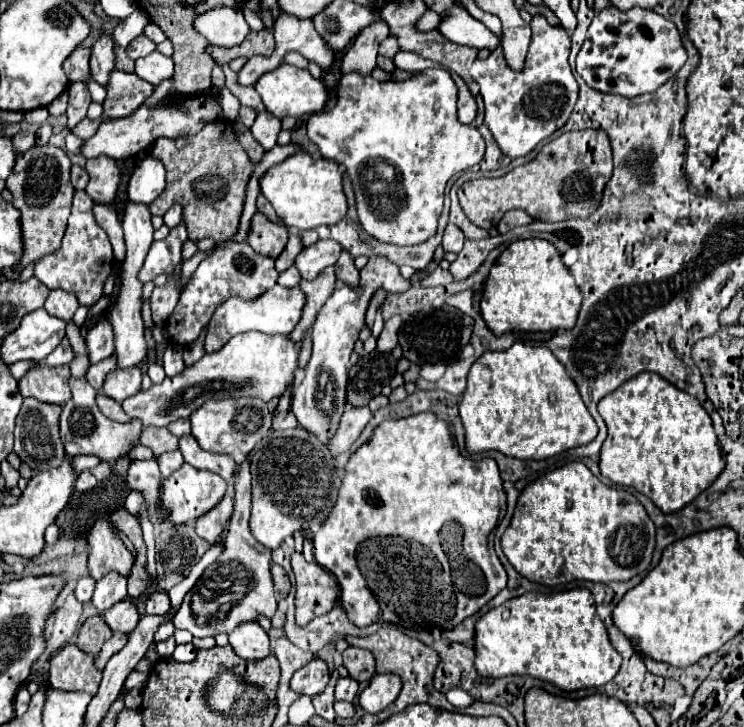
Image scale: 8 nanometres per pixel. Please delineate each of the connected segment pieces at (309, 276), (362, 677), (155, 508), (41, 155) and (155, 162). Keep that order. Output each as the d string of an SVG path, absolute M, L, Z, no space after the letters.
M319 240L313 246L303 248L295 266L303 280L315 280L327 266L333 266L341 254L341 244L335 240Z
M349 646L343 652L343 666L349 670L349 676L357 682L371 680L375 674L375 656L369 650Z
M133 460L129 466L127 482L133 490L143 490L145 494L145 510L153 524L163 522L165 512L159 506L159 490L161 490L161 472L157 462L153 460Z
M51 144L35 146L23 154L17 154L15 168L5 182L7 182L7 190L13 194L13 206L21 212L25 254L19 268L59 248L67 228L67 218L71 212L71 200L75 192L69 180L69 170L71 170L71 160L67 158L65 150Z
M147 154L129 180L129 200L151 204L165 188L165 166L159 158Z

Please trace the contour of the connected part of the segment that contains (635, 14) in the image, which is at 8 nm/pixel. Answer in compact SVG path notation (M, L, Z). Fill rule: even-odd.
M607 6L597 12L587 38L577 54L577 74L599 92L611 92L619 96L639 96L655 92L661 84L673 78L687 60L677 26L653 10L631 8L621 12L615 6Z

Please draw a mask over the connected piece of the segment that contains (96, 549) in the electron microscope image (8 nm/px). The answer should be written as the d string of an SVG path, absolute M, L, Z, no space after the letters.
M109 516L97 520L89 532L89 576L101 580L107 572L117 572L129 576L133 568L133 556L123 546L123 542L113 534L113 524Z

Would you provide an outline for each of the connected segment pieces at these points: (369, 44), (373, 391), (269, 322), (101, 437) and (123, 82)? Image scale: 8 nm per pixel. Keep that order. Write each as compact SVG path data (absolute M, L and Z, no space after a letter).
M375 20L367 28L363 28L355 42L347 48L345 60L341 58L341 72L359 72L359 74L371 74L371 70L377 66L377 46L381 40L389 36L389 26L383 20Z
M373 350L371 354L363 354L349 370L347 402L355 406L369 404L369 400L381 394L381 388L395 376L395 368L397 358L391 352Z
M277 284L271 292L265 292L263 296L259 296L259 300L249 300L249 302L231 298L217 308L217 312L213 314L209 322L209 330L205 334L205 352L209 354L217 352L229 342L229 338L241 332L249 332L249 330L257 330L263 334L291 334L291 330L301 320L303 306L305 306L305 294L297 286L283 288Z
M69 378L71 386L71 400L63 404L63 412L59 418L59 428L61 428L61 440L65 446L65 454L69 456L79 456L79 454L95 454L103 462L115 462L117 458L123 458L129 452L129 446L133 440L139 440L139 434L143 426L139 420L133 420L129 424L119 424L115 420L109 420L107 416L101 414L97 408L95 396L97 390L87 382L87 378Z
M113 70L111 80L107 84L107 98L103 102L103 110L109 118L123 118L135 112L151 94L153 86L141 80L137 74Z

